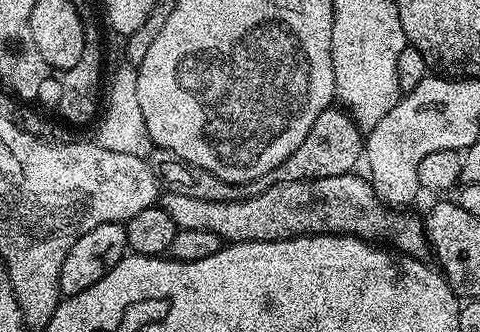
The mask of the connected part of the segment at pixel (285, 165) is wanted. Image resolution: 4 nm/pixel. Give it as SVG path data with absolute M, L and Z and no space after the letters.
M331 107L325 109L318 116L316 123L312 123L312 131L304 135L304 143L284 159L268 175L260 175L260 179L240 183L239 185L229 185L227 181L216 179L212 171L204 171L204 167L196 167L180 155L176 155L167 149L157 147L151 148L148 164L150 170L155 173L159 182L164 186L165 192L176 195L192 195L192 199L208 199L216 203L225 201L243 201L252 199L264 191L268 191L273 185L283 185L284 183L296 183L297 181L311 181L312 179L328 179L332 175L344 175L355 172L354 164L361 162L364 157L364 133L358 128L354 118L341 107Z

